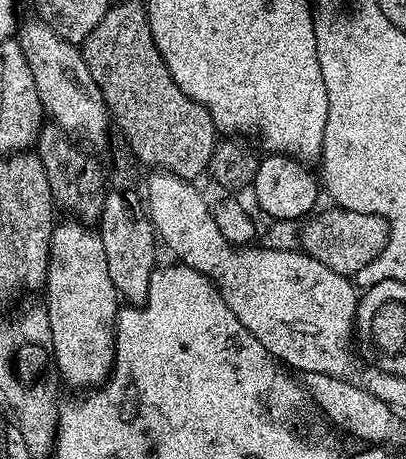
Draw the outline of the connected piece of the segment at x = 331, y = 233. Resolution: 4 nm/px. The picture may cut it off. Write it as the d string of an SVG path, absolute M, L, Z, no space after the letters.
M332 210L325 211L322 215L314 214L304 224L306 227L301 231L300 246L305 254L323 261L323 265L335 269L335 273L353 277L363 265L370 264L375 257L386 250L389 242L389 223L381 216Z

